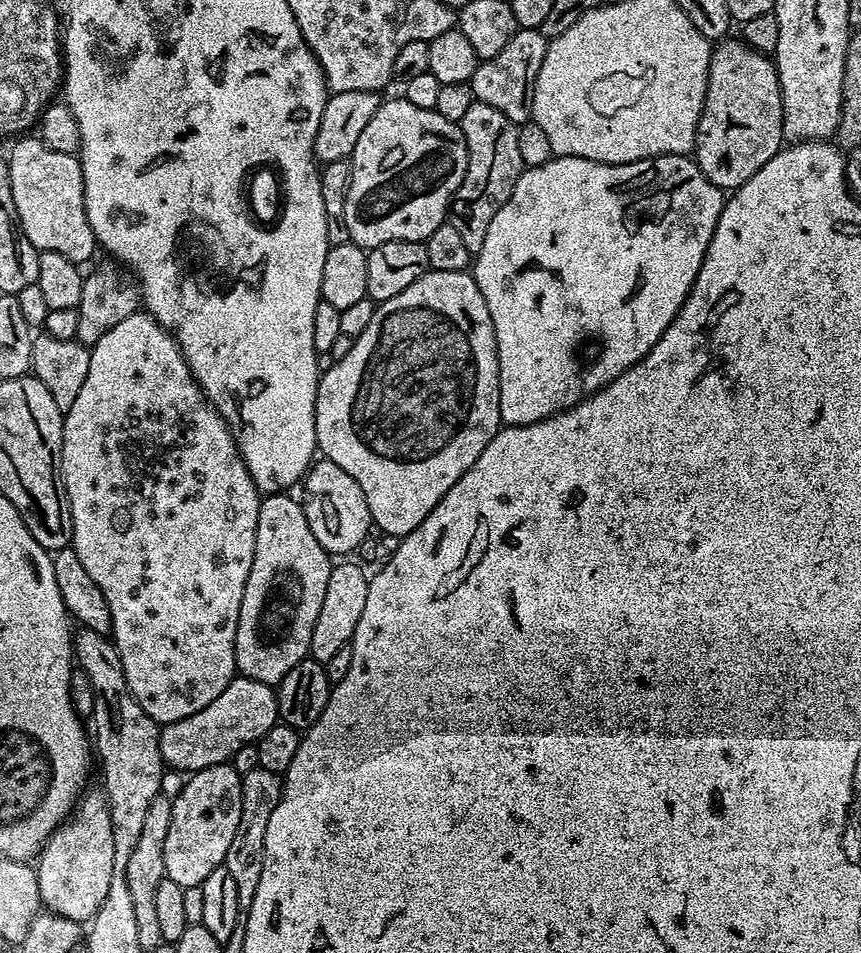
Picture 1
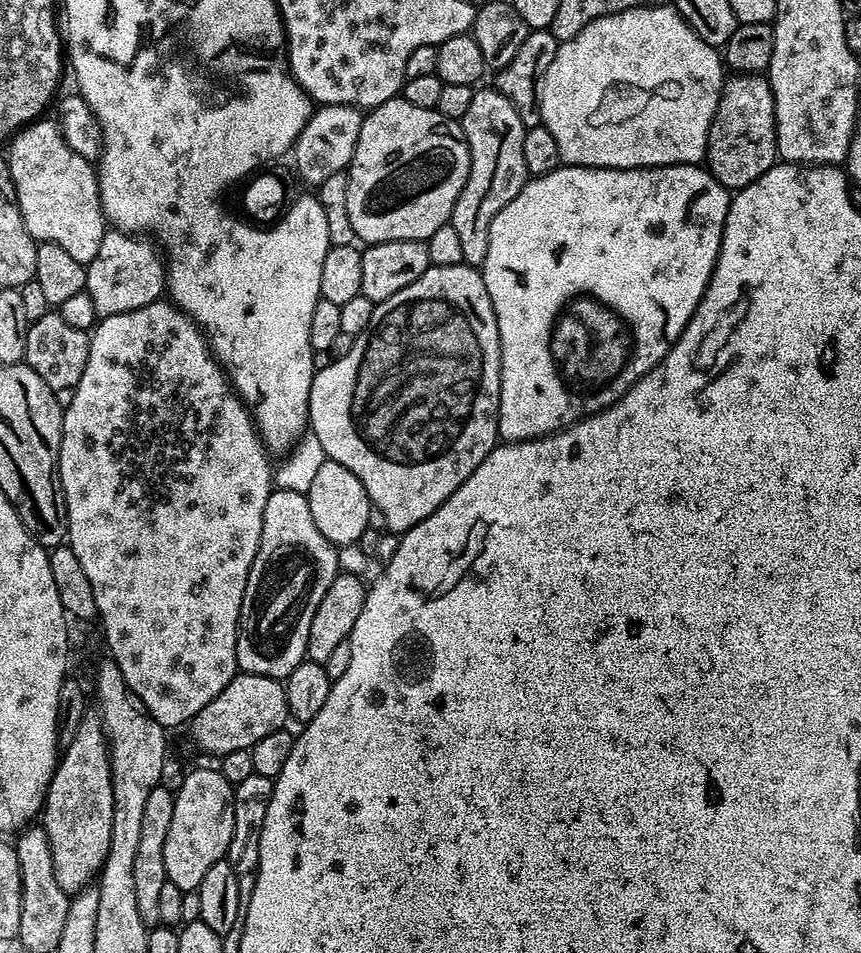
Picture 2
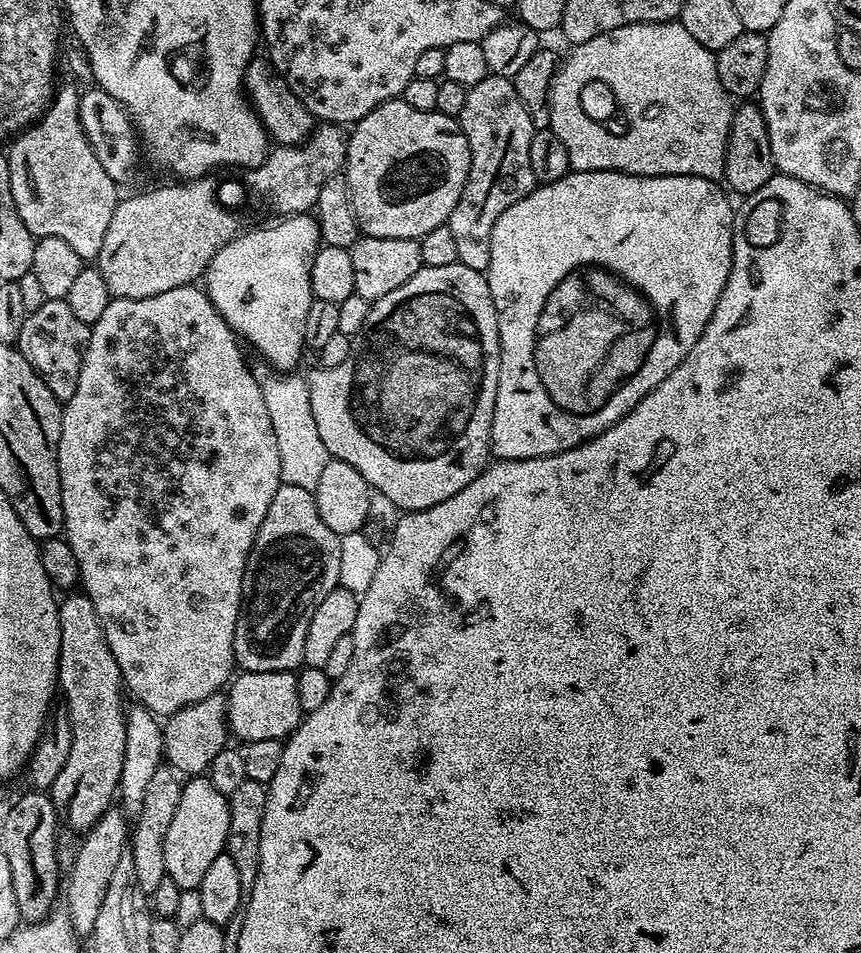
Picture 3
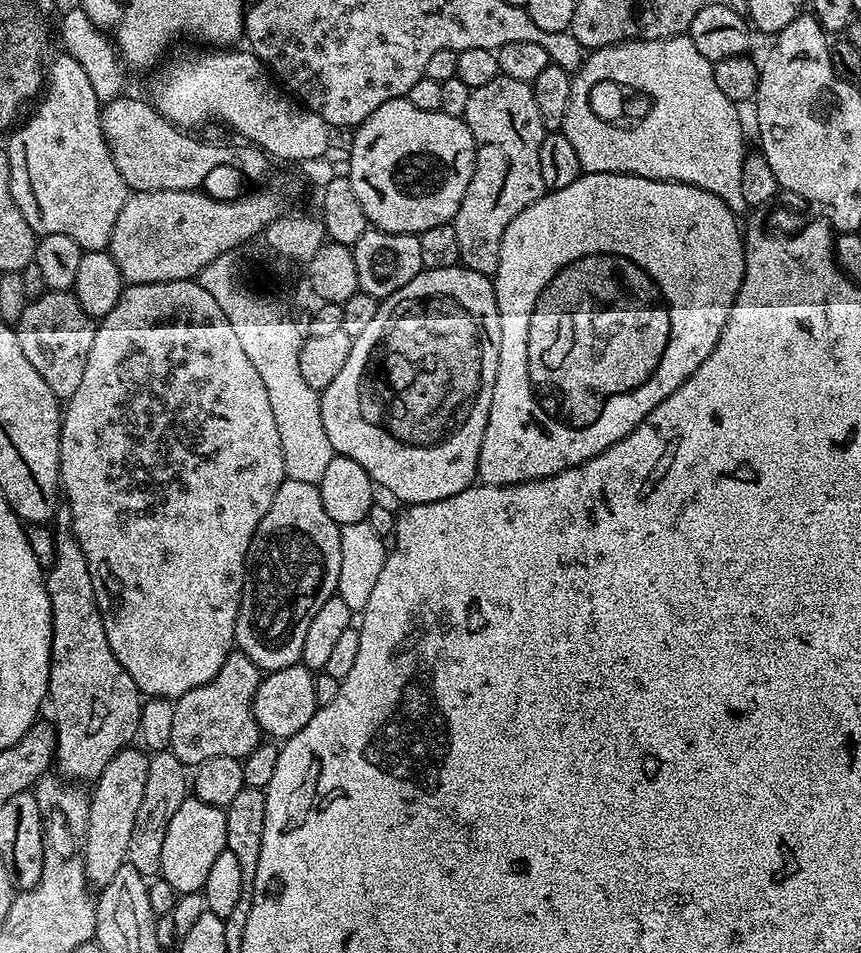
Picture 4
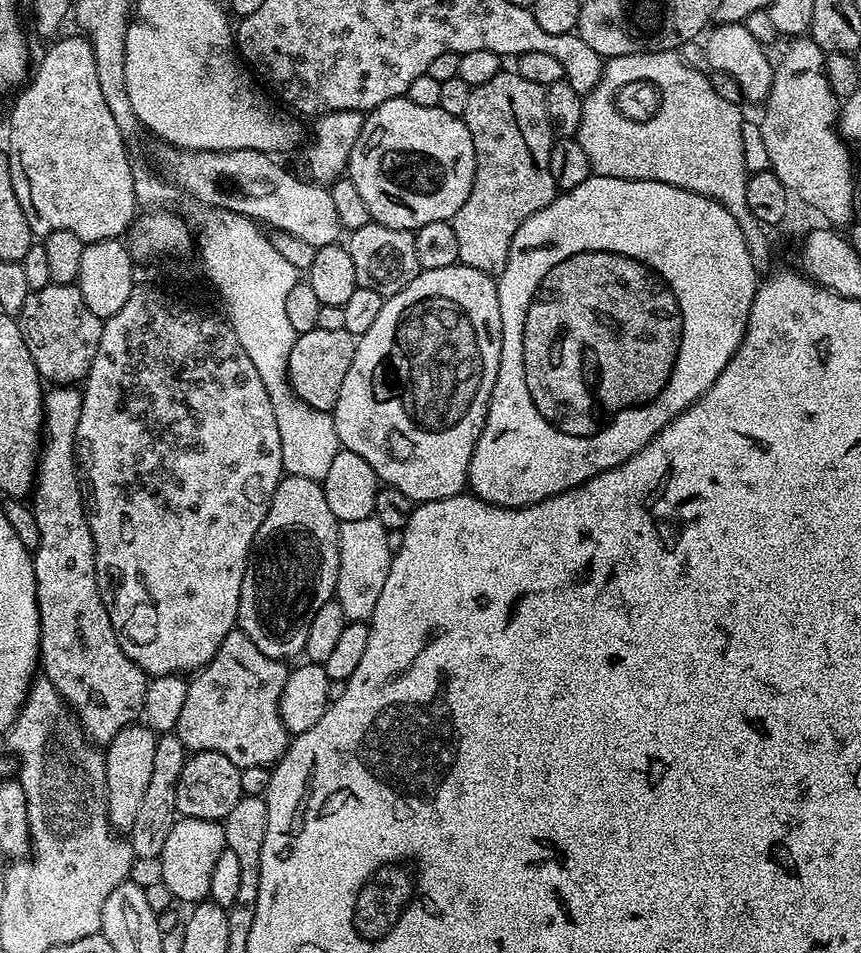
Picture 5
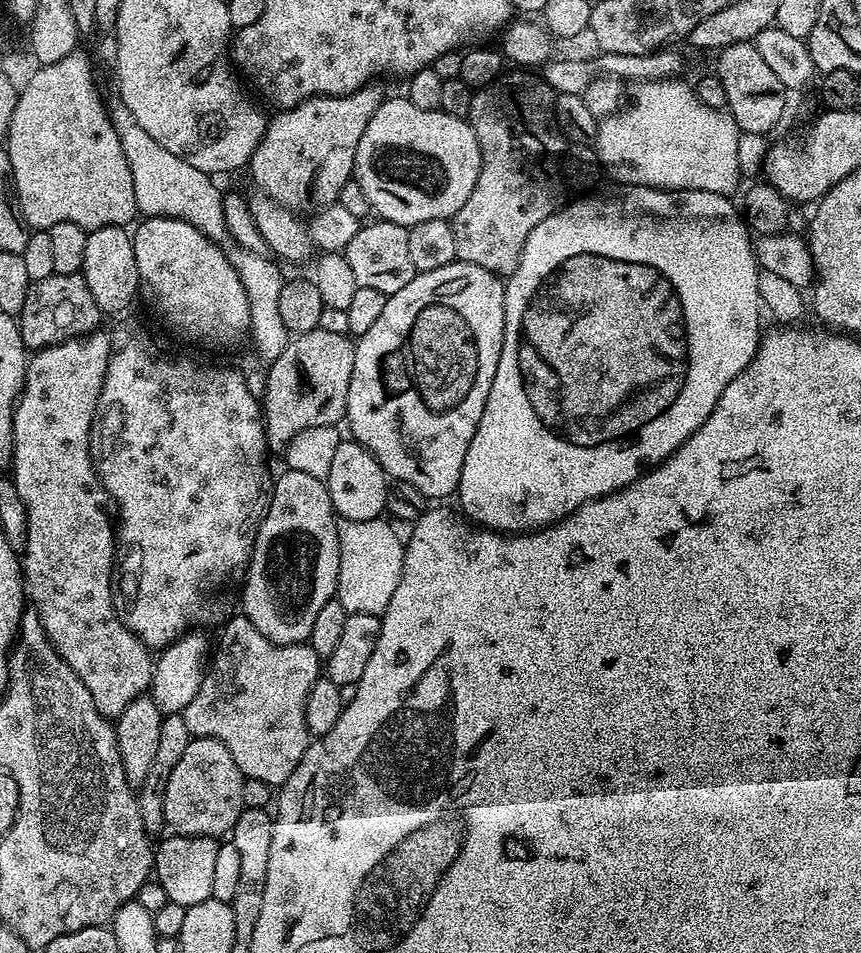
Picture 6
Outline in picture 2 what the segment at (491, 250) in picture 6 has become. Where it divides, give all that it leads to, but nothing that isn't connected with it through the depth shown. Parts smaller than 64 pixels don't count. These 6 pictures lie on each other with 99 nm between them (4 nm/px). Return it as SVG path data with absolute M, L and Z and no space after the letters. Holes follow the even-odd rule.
M480 86L473 91L470 106L466 114L458 121L460 131L468 144L470 170L462 194L454 202L451 223L462 245L462 258L469 266L483 265L486 258L486 246L490 238L490 222L522 190L529 179L526 170L526 157L522 154L522 142L526 131L522 118L495 86Z

